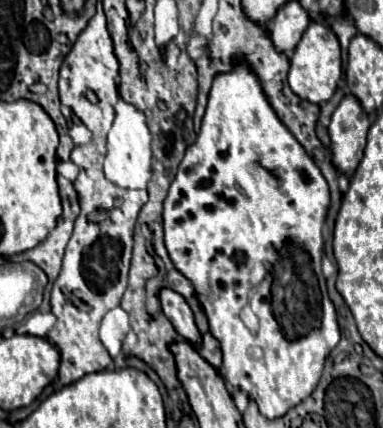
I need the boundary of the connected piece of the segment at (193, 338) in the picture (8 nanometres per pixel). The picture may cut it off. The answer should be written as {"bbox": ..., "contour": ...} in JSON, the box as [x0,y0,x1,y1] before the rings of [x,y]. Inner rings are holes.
{"bbox":[159,287,201,351],"contour":[[[163,287],[159,291],[159,301],[161,301],[163,313],[169,317],[175,331],[199,351],[201,349],[201,333],[193,321],[193,313],[191,313],[187,301],[179,293],[175,293],[173,289],[167,289],[167,287]]]}

